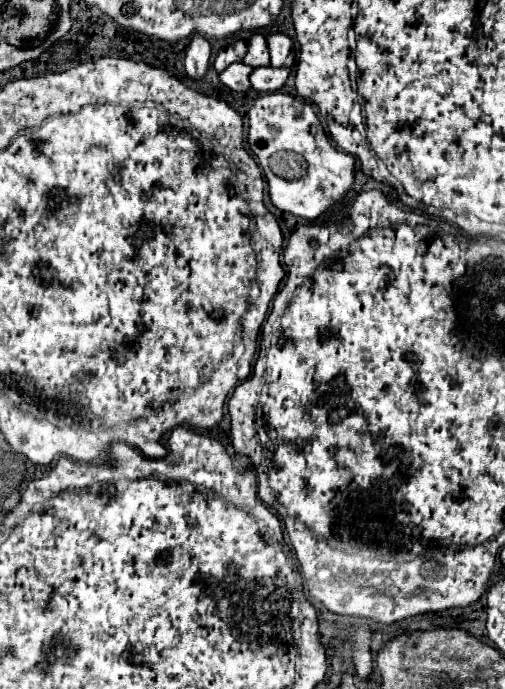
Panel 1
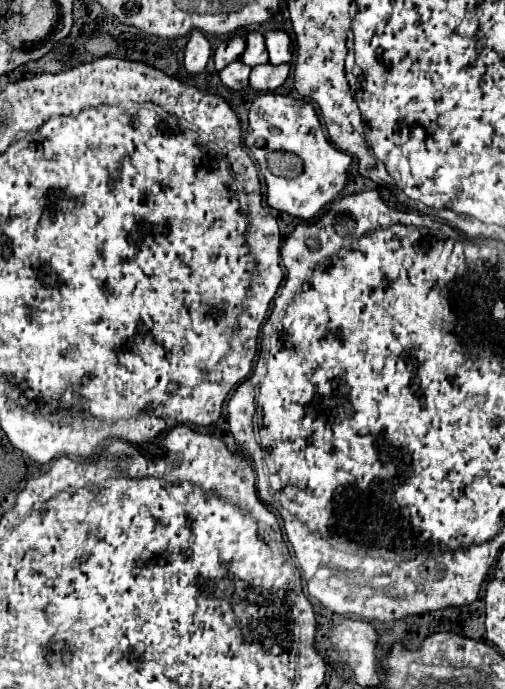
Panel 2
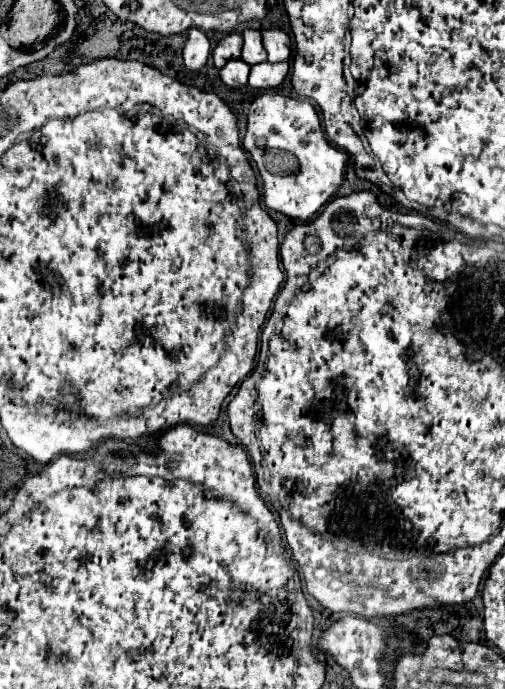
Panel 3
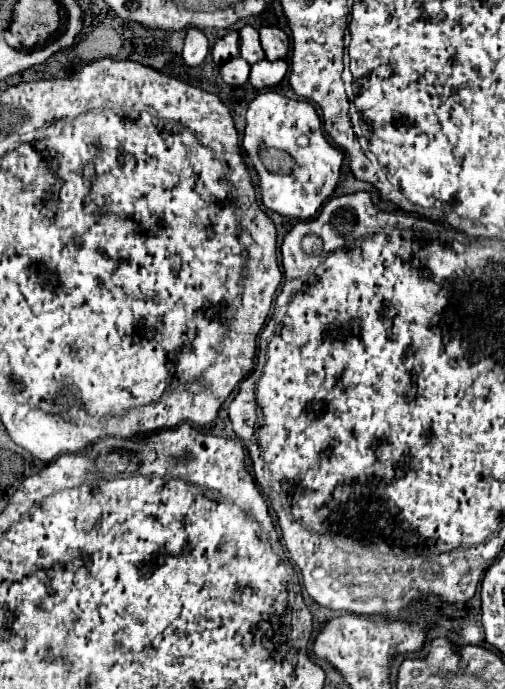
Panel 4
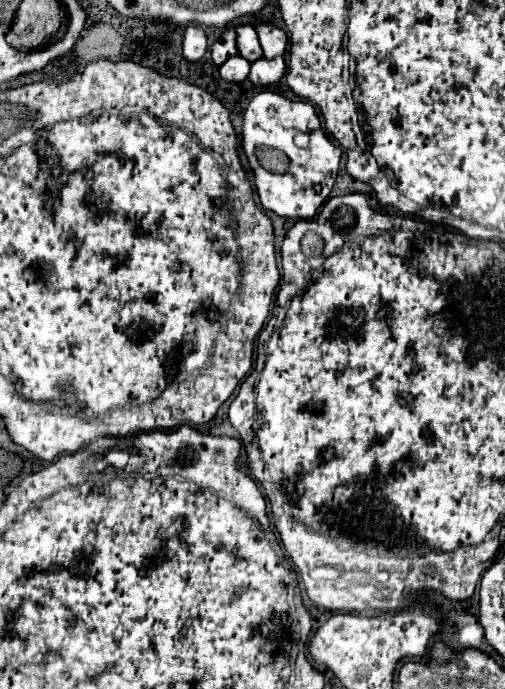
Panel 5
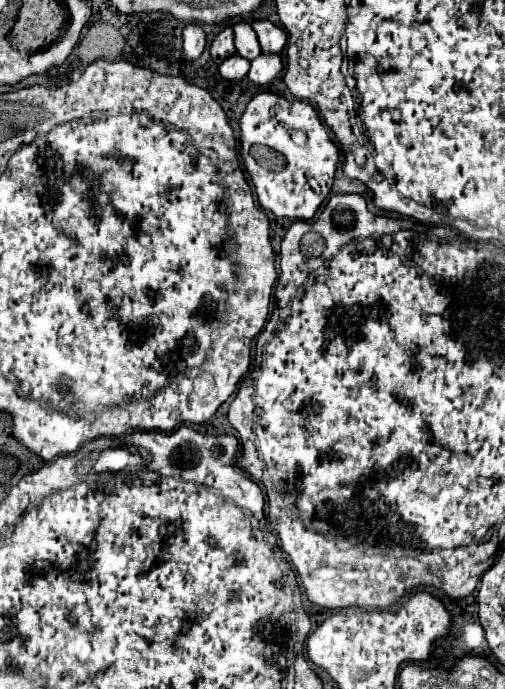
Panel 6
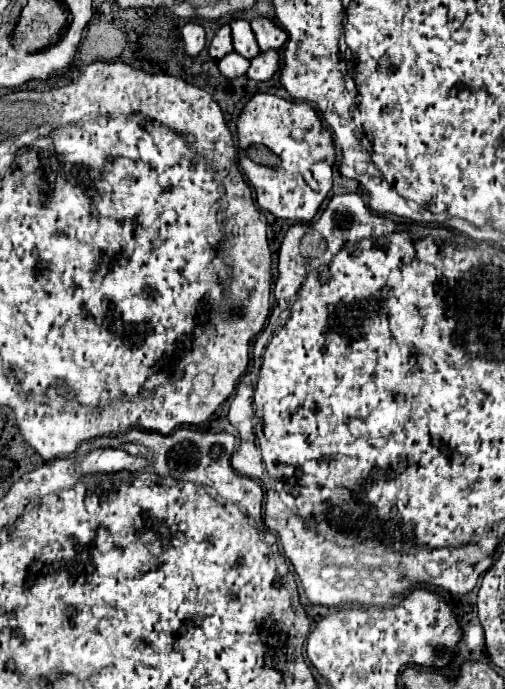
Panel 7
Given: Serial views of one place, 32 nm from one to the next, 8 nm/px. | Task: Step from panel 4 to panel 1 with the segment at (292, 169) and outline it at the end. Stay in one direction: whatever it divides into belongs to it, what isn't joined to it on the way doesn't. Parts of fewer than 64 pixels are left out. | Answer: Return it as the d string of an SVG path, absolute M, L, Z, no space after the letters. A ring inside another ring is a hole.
M282 92L260 94L250 108L248 146L268 180L272 204L294 216L322 220L354 188L356 158L332 146L316 112L304 100Z

